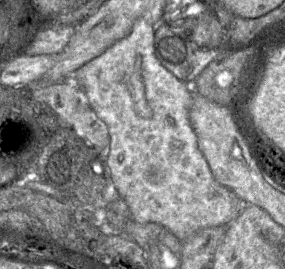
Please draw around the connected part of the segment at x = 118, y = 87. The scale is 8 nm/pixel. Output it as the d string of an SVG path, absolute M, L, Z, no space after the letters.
M144 18L138 19L129 35L62 82L82 88L97 116L106 123L110 137L107 165L116 193L128 205L131 219L141 224L157 223L184 241L202 229L228 226L245 204L217 182L201 152L189 120L193 85L179 80L160 63L155 54L153 25Z

